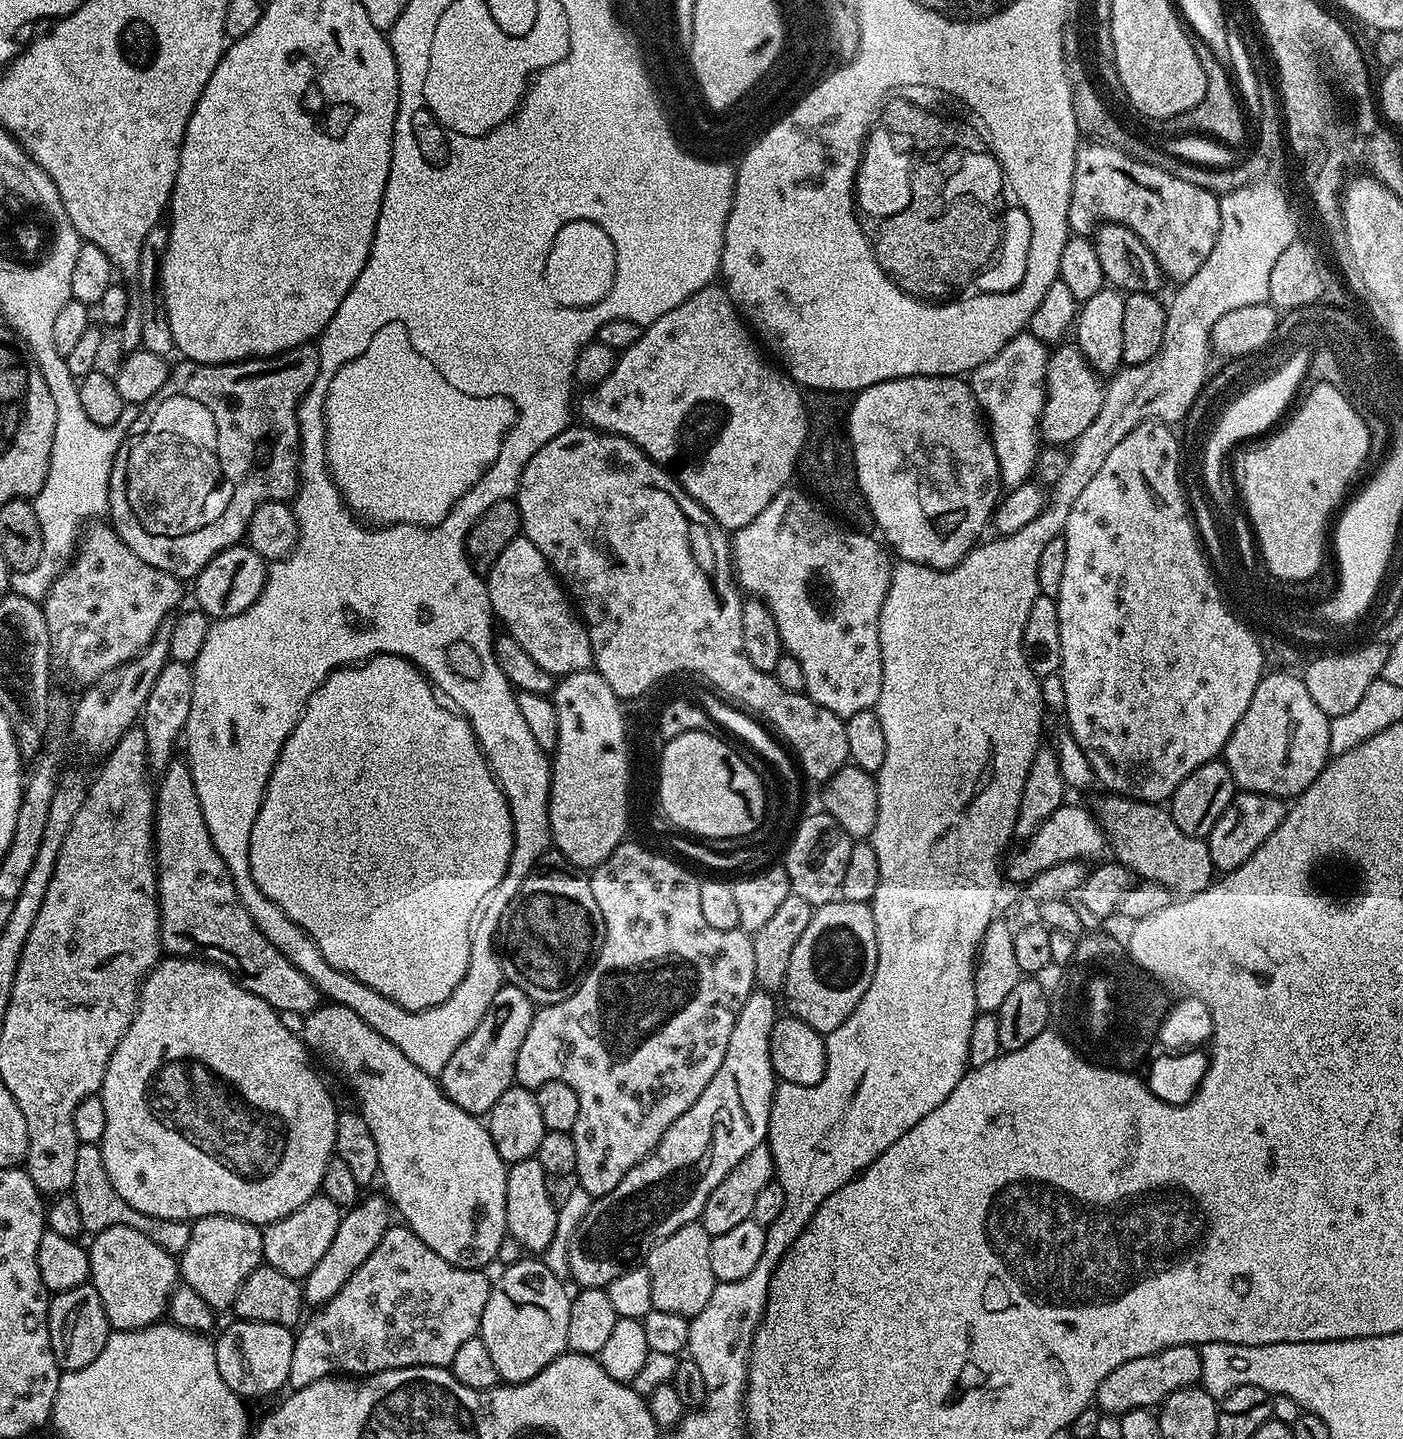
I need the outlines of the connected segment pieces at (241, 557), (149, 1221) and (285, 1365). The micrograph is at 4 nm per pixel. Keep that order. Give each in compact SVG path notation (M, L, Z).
M241 542L214 554L206 566L194 577L196 584L195 607L210 618L225 620L234 614L242 614L262 594L264 583L268 577L268 564L255 550Z
M81 1143L78 1146L78 1155L74 1161L74 1182L72 1183L70 1194L74 1198L74 1202L78 1202L78 1214L82 1218L82 1226L84 1227L85 1233L95 1234L106 1230L110 1226L130 1226L134 1230L146 1234L146 1238L150 1238L150 1242L158 1242L158 1246L162 1246L162 1250L166 1250L171 1256L177 1258L183 1254L187 1244L190 1243L192 1224L189 1221L154 1218L150 1214L142 1214L138 1210L134 1210L134 1206L130 1206L130 1202L124 1201L119 1196L118 1190L114 1190L114 1186L110 1186L110 1178L106 1174L106 1166L102 1162L99 1144Z
M233 1319L233 1324L228 1324L224 1329L219 1329L220 1337L215 1337L216 1361L218 1362L218 1374L222 1374L222 1382L230 1386L241 1398L248 1396L268 1396L281 1387L287 1385L290 1374L290 1354L294 1350L296 1341L293 1329L286 1326L278 1326L274 1322L254 1322L253 1320Z

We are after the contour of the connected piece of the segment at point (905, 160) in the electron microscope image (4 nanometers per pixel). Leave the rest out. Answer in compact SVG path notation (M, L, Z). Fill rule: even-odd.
M883 126L876 127L867 133L864 150L860 154L860 165L856 171L854 185L854 200L865 217L868 215L874 217L874 220L881 220L900 213L909 205L912 197L911 174L914 149L911 143L904 142L900 134L894 134Z

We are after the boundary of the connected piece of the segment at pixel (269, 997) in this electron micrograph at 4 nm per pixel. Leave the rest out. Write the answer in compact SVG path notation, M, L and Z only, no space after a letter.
M173 759L168 768L162 772L156 793L156 819L154 821L154 859L158 869L156 873L156 895L160 902L160 938L165 953L174 956L199 958L210 964L219 964L250 994L258 994L262 1002L281 1014L293 1012L297 1018L319 1008L322 997L319 990L280 953L277 948L254 926L246 906L236 893L234 882L230 878L230 870L226 870L226 862L214 850L214 842L210 838L210 830L206 830L206 818L198 802L198 790L194 790L194 778L190 774L187 763L183 759Z

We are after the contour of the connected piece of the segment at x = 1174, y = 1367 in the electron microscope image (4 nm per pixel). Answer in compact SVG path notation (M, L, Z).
M1191 1344L1170 1346L1161 1352L1134 1358L1130 1362L1122 1362L1122 1366L1118 1366L1114 1374L1107 1376L1102 1386L1098 1386L1094 1404L1104 1414L1108 1412L1123 1414L1135 1408L1155 1409L1164 1403L1166 1397L1174 1394L1174 1390L1199 1385L1201 1374L1202 1358L1199 1347Z

